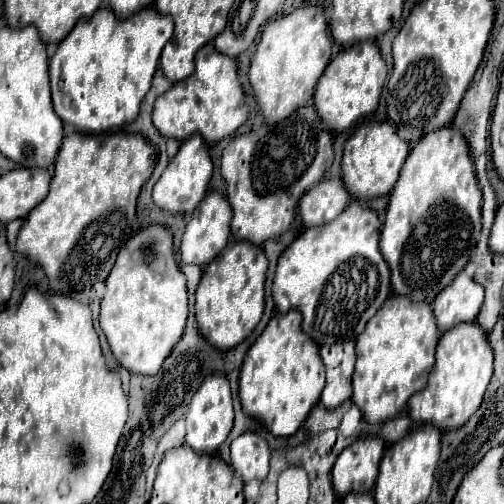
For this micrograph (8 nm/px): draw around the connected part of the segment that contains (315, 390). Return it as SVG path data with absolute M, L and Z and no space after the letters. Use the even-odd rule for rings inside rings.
M298 310L274 314L248 350L240 368L240 400L246 414L262 420L270 434L288 438L304 424L324 390L324 366L316 342L302 334Z

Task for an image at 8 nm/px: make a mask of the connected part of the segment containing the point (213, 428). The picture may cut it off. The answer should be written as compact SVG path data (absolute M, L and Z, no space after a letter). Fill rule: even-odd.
M210 374L206 382L202 382L198 392L192 396L192 402L186 414L186 444L200 454L216 454L220 444L230 434L232 422L234 422L234 412L232 412L230 384L224 376Z

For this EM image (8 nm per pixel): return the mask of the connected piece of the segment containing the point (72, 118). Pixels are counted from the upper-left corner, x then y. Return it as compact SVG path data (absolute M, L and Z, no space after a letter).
M100 8L88 20L78 20L74 30L58 44L58 50L50 60L52 102L58 116L66 124L90 134L106 132L108 128L122 126L124 122L134 122L138 118L140 104L152 86L152 76L158 68L162 48L172 38L172 32L172 18L158 14L154 8L144 8L126 20L118 20L110 8Z

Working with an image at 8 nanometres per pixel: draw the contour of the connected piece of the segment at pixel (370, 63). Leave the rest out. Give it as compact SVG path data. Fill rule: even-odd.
M366 40L358 46L342 50L324 70L314 92L314 106L324 126L332 132L344 132L354 126L362 116L372 114L378 108L386 74L386 62L380 56L376 42Z

